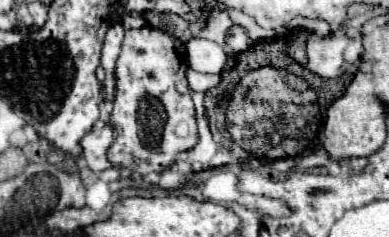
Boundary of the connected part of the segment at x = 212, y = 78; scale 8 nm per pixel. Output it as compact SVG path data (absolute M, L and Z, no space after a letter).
M188 72L188 84L194 92L208 92L210 88L218 86L220 76L218 74L200 74L200 72Z

